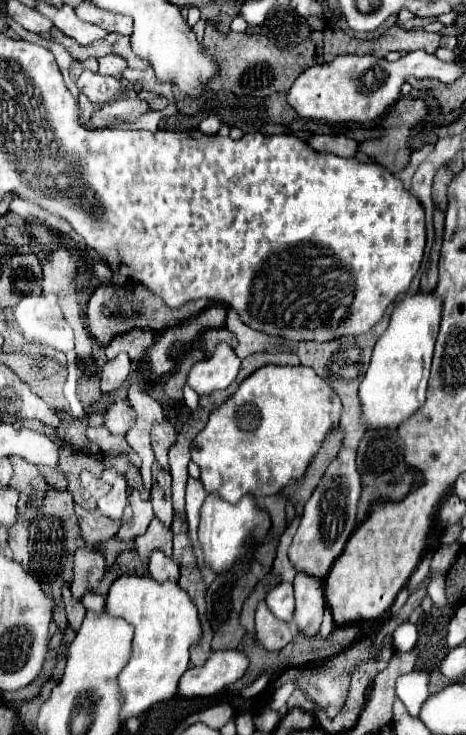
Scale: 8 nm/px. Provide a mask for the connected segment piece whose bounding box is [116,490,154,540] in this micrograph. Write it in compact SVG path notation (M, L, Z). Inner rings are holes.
M134 490L130 494L130 506L134 510L134 516L132 516L130 522L126 522L126 524L120 526L120 530L116 534L120 540L132 540L132 538L144 534L146 528L148 528L148 524L150 524L150 520L154 518L150 500L142 500L138 490Z

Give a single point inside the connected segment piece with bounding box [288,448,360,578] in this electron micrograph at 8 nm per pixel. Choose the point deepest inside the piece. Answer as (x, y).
(329, 517)

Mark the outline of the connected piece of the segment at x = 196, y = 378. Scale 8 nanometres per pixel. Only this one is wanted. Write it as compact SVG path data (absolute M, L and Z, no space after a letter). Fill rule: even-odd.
M220 342L214 346L214 352L210 358L200 360L190 368L188 384L198 394L210 394L210 392L228 388L234 382L238 370L240 370L238 356L228 344Z

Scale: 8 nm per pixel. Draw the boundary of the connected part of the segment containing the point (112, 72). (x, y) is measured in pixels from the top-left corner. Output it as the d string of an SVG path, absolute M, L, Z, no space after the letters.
M104 56L98 62L100 62L100 74L102 76L122 78L122 72L126 70L126 60L120 56Z

